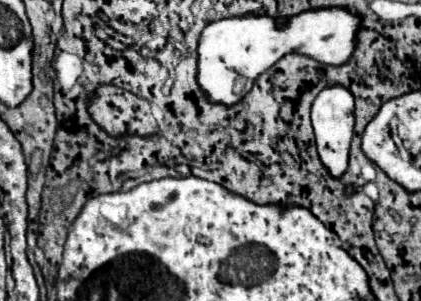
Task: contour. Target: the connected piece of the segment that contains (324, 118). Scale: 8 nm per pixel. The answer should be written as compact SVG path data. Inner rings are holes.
M327 86L319 92L319 96L313 102L311 108L311 122L315 128L315 138L317 138L317 150L321 156L321 162L329 170L331 176L339 178L347 170L347 160L349 160L349 144L353 136L353 126L355 126L355 98L345 86Z

